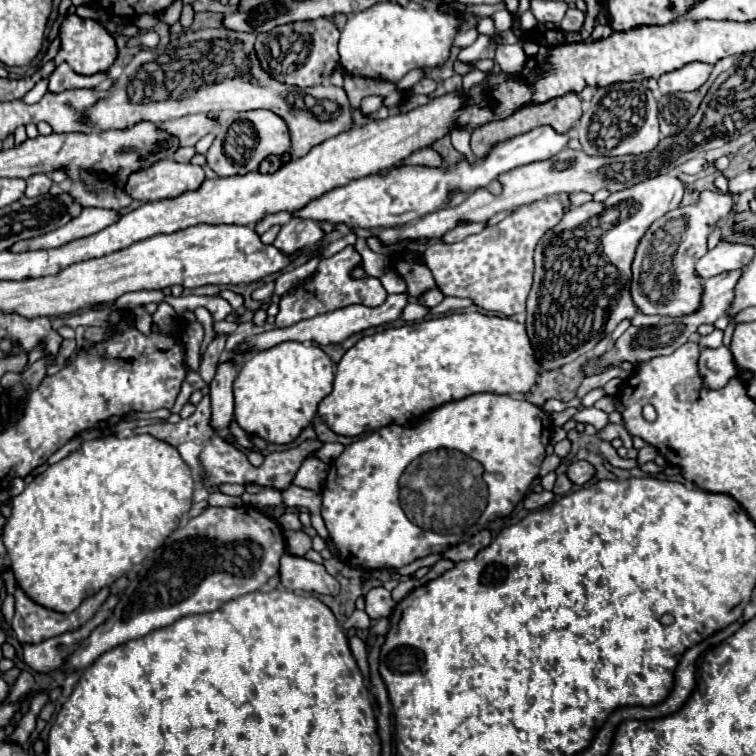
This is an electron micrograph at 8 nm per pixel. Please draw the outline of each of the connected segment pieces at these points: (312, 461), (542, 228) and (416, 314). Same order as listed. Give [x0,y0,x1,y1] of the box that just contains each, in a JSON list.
[[294,458,326,492],[424,196,564,316],[402,304,430,322]]

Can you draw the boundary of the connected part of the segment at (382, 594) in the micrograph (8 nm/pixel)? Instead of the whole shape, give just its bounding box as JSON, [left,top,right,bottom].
[364,588,396,620]

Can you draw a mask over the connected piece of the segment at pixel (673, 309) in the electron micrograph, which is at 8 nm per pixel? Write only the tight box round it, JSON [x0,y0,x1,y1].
[632,190,734,316]

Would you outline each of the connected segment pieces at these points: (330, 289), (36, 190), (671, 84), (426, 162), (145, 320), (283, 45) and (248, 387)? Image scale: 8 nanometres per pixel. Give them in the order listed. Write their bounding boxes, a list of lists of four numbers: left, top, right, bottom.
[[276,246,386,328],[26,174,52,196],[658,62,712,94],[402,148,444,166],[132,306,152,334],[256,18,340,88],[233,342,334,444]]

